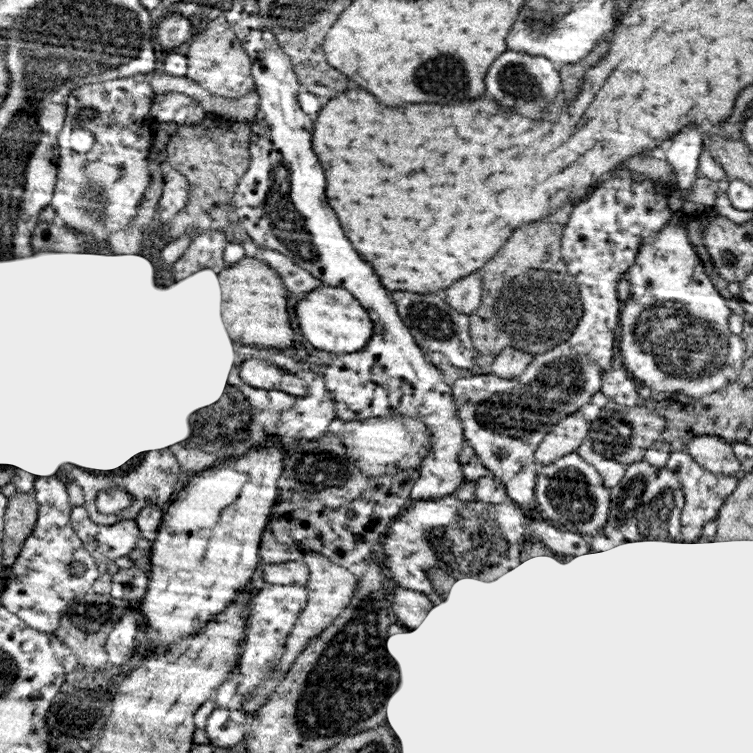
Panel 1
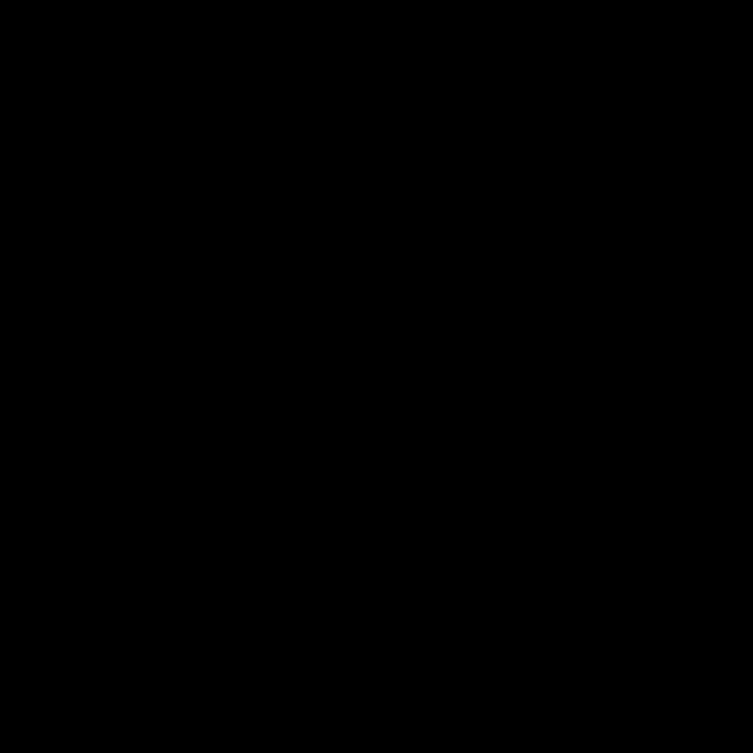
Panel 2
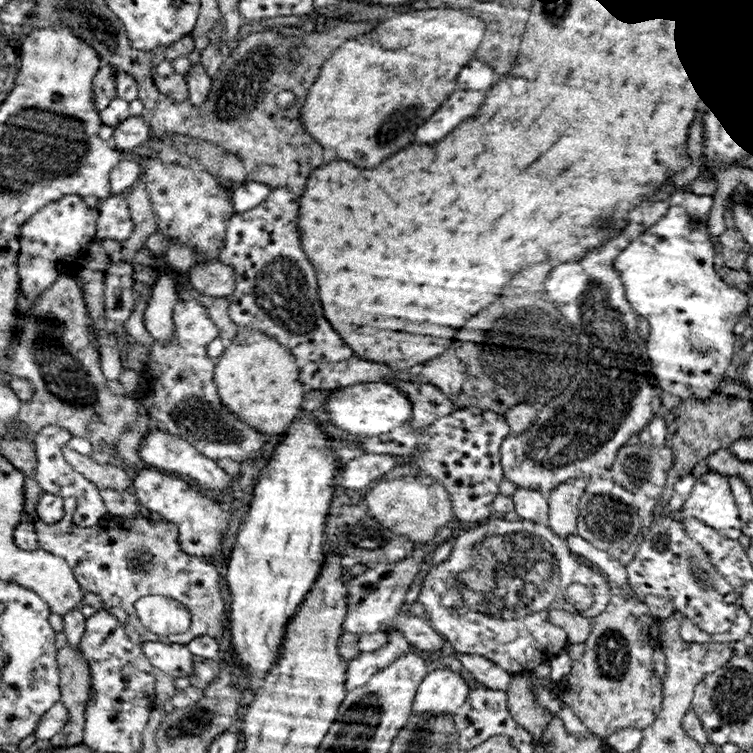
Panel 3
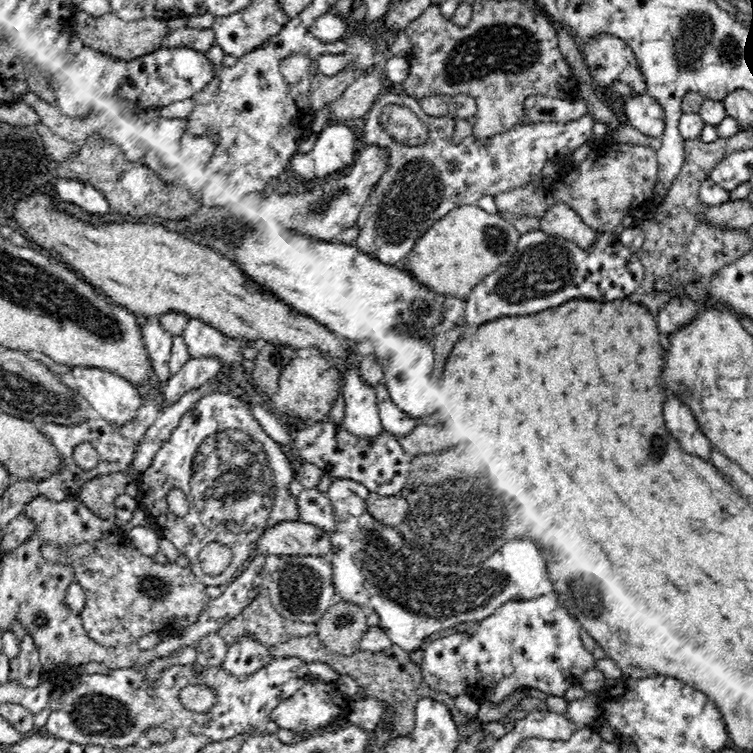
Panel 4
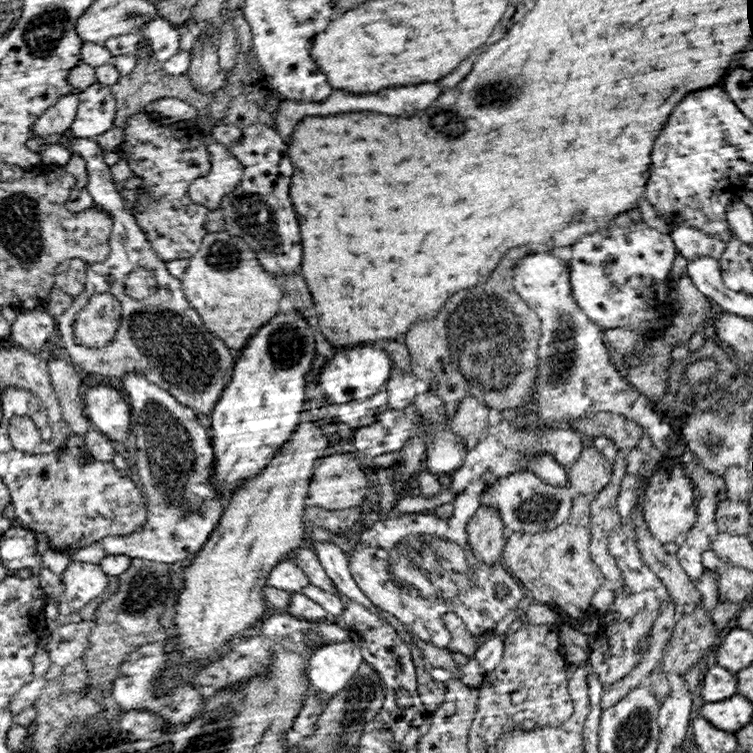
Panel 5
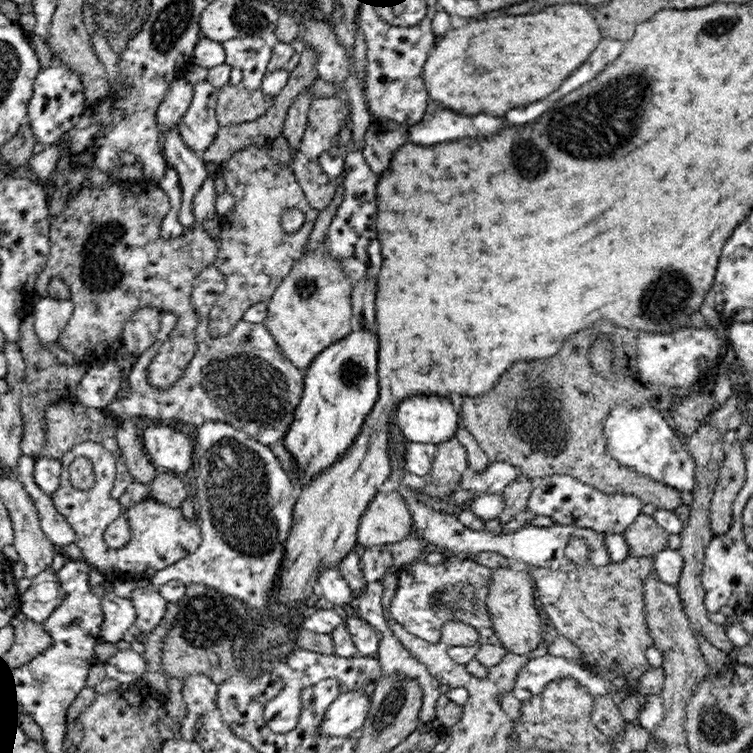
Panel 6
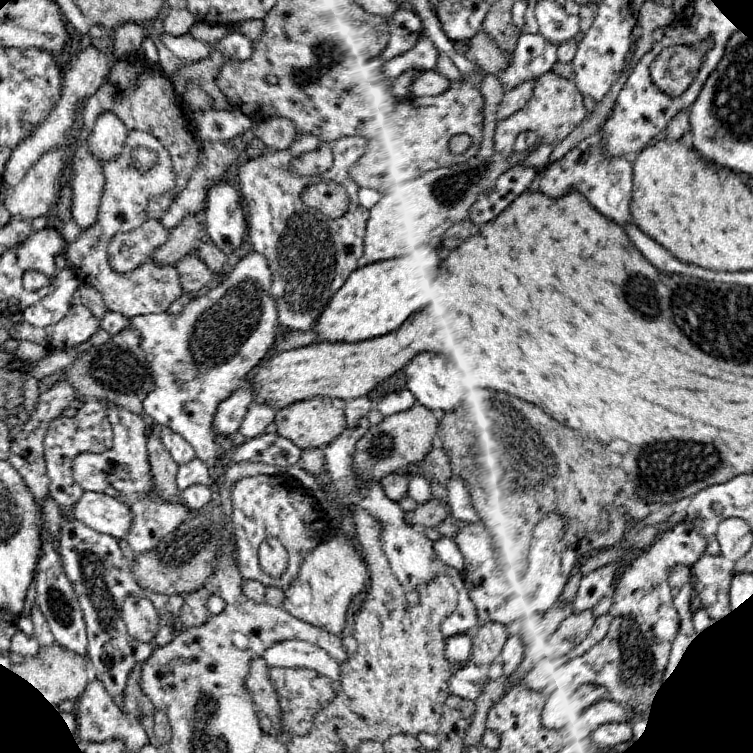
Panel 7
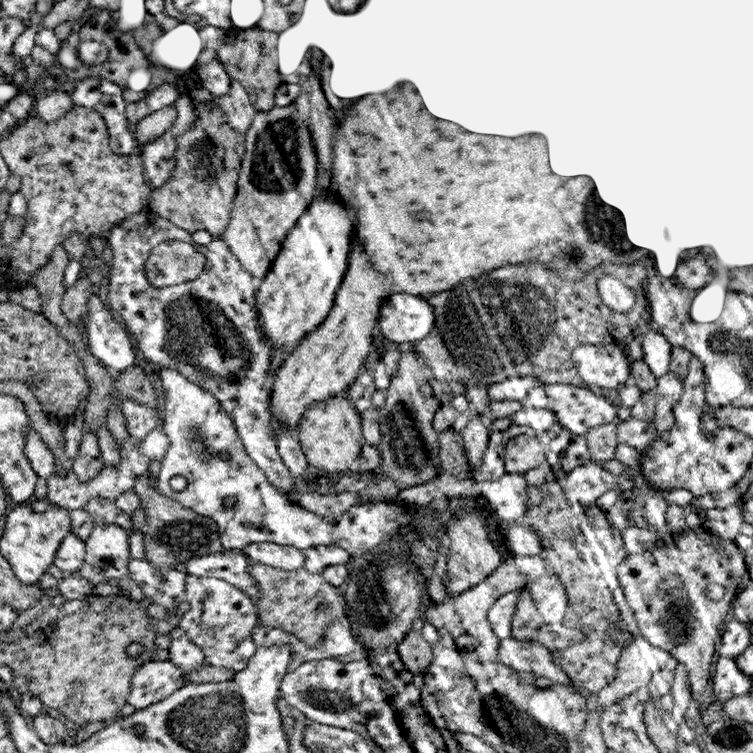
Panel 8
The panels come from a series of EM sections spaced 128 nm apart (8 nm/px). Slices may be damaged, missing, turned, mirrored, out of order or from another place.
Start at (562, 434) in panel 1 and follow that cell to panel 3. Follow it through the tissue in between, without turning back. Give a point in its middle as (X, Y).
(563, 504)

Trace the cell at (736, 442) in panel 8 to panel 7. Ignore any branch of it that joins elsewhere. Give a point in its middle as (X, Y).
(516, 715)

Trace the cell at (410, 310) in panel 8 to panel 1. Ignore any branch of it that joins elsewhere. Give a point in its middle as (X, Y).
(330, 317)

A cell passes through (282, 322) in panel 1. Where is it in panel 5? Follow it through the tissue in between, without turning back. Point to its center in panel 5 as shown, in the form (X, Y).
(228, 285)

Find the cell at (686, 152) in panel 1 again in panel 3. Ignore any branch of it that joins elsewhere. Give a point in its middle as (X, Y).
(673, 280)

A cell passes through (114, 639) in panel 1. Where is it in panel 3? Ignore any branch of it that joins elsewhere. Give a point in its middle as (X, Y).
(224, 748)

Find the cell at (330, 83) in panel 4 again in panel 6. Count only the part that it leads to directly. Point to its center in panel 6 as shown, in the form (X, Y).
(68, 424)

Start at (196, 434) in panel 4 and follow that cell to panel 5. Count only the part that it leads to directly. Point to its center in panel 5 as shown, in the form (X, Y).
(411, 569)

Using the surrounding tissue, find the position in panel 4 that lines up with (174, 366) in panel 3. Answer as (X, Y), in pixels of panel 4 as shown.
(471, 169)

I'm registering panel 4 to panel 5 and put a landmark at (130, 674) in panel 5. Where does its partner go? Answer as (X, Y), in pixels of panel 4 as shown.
(77, 201)

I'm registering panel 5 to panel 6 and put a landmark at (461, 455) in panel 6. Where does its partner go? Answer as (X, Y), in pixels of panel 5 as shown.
(410, 401)

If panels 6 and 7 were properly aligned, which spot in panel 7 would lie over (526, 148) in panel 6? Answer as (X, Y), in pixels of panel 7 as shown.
(646, 286)

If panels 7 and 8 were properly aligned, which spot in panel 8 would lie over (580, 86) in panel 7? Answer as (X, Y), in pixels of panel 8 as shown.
(275, 24)

